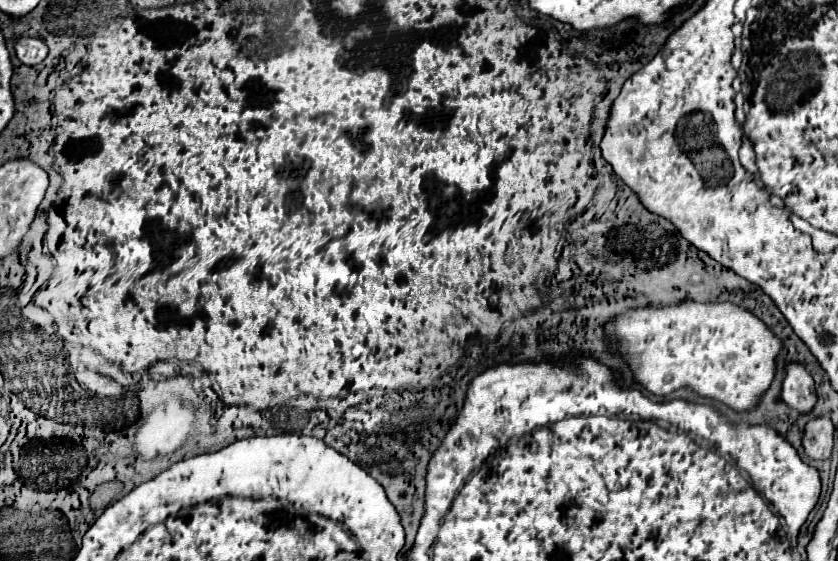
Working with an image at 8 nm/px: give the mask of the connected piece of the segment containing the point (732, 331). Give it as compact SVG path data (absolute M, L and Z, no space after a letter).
M685 302L671 308L637 308L619 318L605 330L609 336L617 336L621 352L629 354L637 382L657 396L667 396L677 388L689 386L701 396L719 400L733 410L751 410L775 376L775 356L781 350L781 340L759 318L735 304Z

